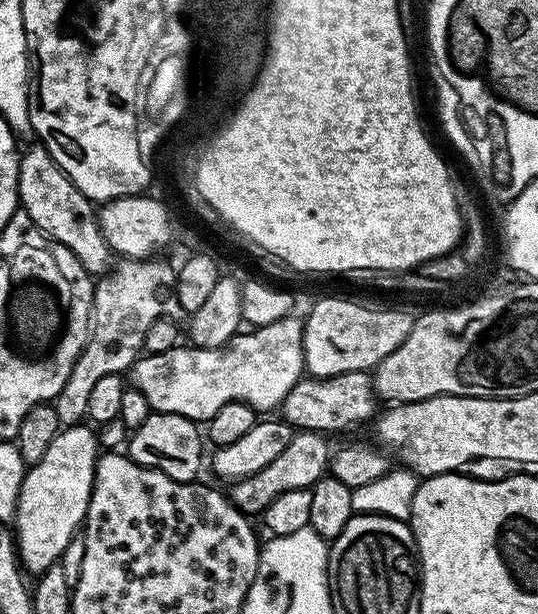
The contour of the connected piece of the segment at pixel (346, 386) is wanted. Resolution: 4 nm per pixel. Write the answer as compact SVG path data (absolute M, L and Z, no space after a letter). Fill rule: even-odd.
M350 371L346 375L333 377L305 376L297 381L295 387L280 404L279 412L283 420L300 431L315 431L325 435L340 433L343 429L352 429L355 425L364 425L377 416L378 398L372 387L372 373L368 371Z

